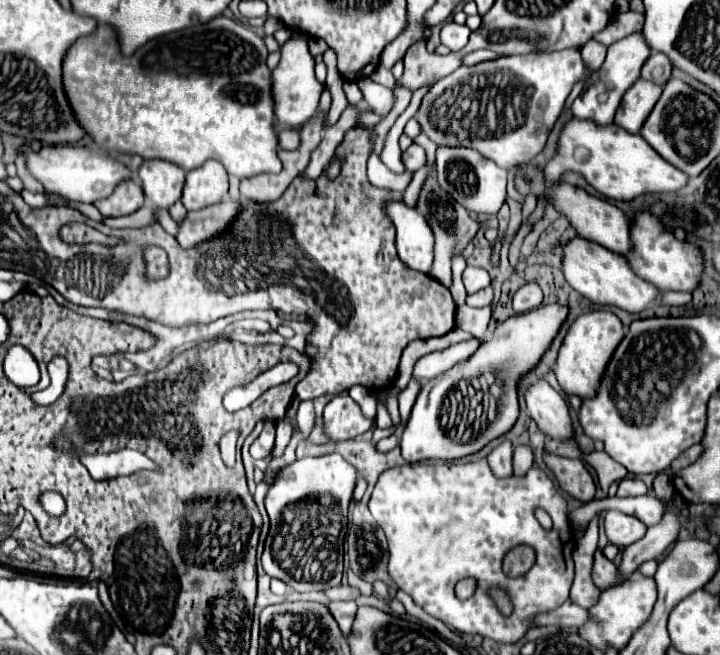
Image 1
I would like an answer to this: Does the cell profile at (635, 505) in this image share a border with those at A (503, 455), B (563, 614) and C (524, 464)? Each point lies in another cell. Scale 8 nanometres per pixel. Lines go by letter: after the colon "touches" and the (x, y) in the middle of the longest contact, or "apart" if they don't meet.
A: apart
B: apart
C: apart

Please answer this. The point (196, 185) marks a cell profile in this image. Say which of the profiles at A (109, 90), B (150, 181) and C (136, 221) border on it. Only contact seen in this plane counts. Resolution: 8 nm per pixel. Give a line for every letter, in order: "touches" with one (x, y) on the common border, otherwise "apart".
A: touches (212, 159)
B: touches (183, 185)
C: apart

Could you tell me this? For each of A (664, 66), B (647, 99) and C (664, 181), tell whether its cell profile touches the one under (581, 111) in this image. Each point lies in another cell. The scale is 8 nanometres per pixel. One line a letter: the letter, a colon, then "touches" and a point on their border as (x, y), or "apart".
A: touches (644, 64)
B: touches (622, 98)
C: touches (593, 120)

